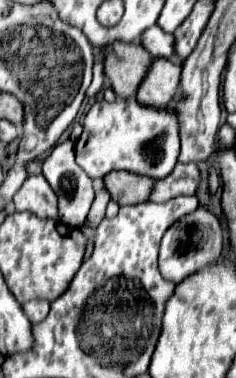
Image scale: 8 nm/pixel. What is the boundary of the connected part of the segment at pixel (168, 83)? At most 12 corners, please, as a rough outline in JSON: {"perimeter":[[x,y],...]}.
{"perimeter":[[154,58],[138,102],[168,106],[178,92],[180,64]]}

